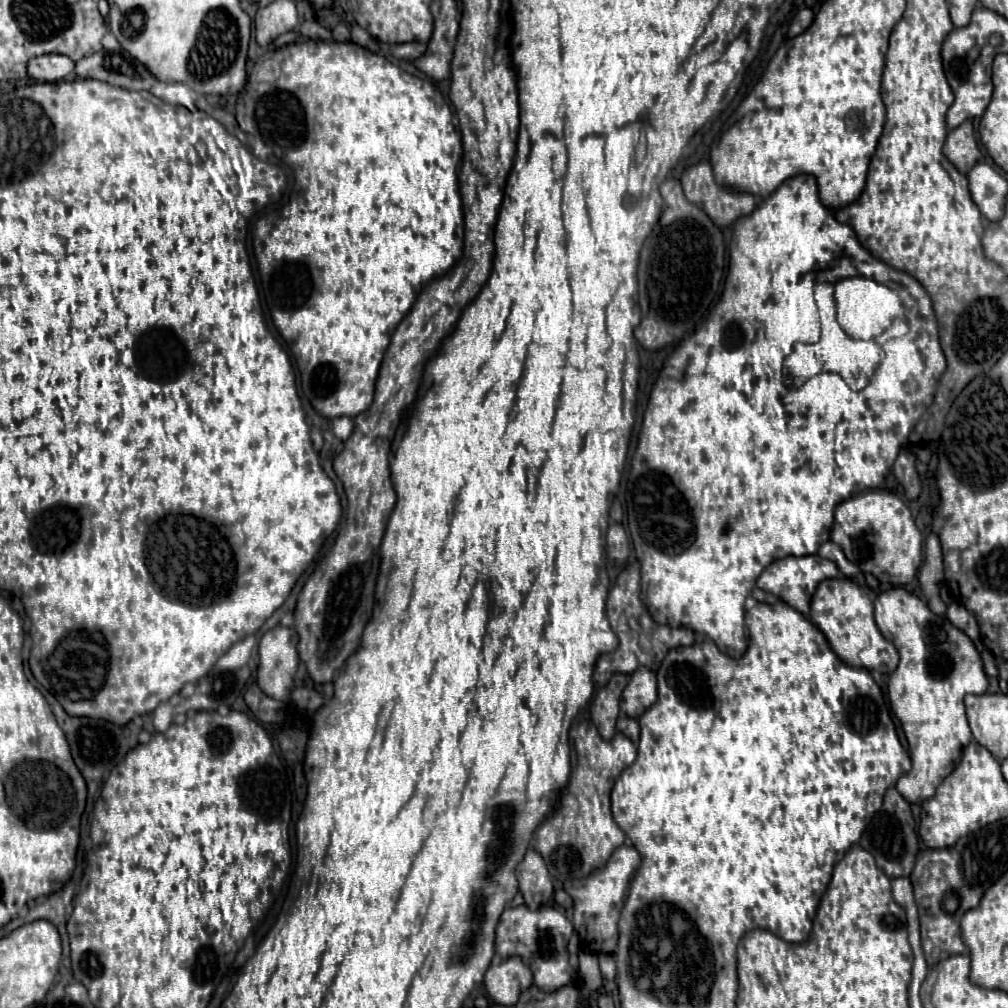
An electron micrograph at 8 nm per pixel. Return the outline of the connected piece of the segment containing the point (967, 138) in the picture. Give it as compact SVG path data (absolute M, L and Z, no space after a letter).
M969 120L947 134L943 152L961 174L967 174L979 162L981 152L973 134L973 124Z

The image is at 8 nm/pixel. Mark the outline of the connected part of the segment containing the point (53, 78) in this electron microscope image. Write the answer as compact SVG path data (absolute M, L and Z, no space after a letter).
M43 54L29 60L29 76L37 82L57 82L75 72L75 62L63 54Z

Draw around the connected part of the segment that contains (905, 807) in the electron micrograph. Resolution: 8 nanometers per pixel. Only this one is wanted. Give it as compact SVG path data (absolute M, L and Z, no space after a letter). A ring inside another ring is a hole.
M889 788L885 792L883 806L871 818L859 844L875 856L879 868L883 868L889 878L911 874L911 868L913 868L913 862L915 862L915 856L919 850L919 842L917 842L917 834L915 834L915 820L913 820L909 802L895 788Z

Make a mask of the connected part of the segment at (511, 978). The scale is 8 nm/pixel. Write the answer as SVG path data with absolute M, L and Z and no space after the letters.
M509 956L497 966L489 966L485 974L485 990L489 992L489 998L493 998L497 1004L511 1006L519 1000L519 994L529 986L529 976L531 970L527 968L527 964L523 964L519 956Z

